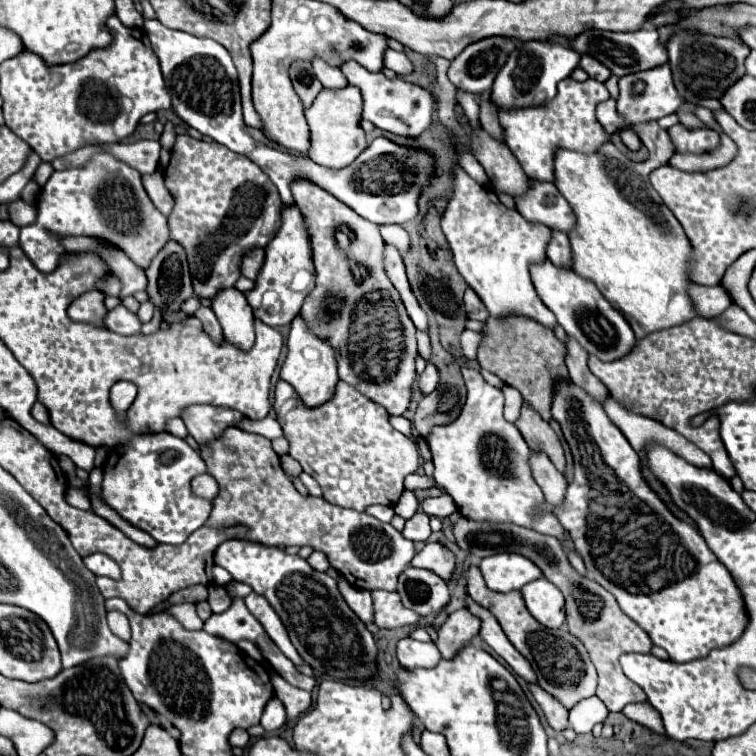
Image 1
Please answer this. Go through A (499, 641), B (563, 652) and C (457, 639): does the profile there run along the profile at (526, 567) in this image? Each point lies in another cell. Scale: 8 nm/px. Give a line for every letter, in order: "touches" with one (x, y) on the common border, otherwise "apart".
A: apart
B: touches (492, 588)
C: apart

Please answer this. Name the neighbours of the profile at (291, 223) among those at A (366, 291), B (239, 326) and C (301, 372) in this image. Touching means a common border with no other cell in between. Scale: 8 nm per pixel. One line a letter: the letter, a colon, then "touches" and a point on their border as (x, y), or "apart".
A: touches (311, 251)
B: touches (249, 305)
C: touches (292, 320)

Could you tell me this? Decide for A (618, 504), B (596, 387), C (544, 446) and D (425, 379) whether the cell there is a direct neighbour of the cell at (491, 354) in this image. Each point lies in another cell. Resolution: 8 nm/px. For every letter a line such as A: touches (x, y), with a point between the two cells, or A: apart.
A: touches (553, 396)
B: touches (565, 362)
C: touches (535, 412)
D: apart

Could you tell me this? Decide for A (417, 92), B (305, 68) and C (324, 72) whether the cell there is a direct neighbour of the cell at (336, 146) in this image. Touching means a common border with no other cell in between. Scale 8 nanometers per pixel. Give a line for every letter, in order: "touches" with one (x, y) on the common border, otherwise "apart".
A: touches (361, 96)
B: touches (315, 99)
C: touches (335, 90)

